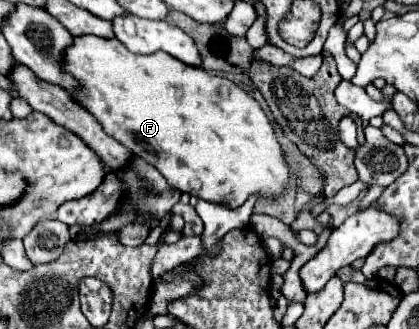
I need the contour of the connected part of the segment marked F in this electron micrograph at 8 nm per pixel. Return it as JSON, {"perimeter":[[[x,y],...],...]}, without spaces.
{"perimeter":[[[76,36],[72,42],[74,44],[64,50],[60,64],[62,72],[68,72],[78,82],[76,92],[70,92],[70,96],[100,122],[104,132],[152,164],[172,188],[202,200],[220,200],[230,206],[240,206],[250,194],[276,196],[282,192],[290,168],[266,114],[240,86],[228,78],[212,76],[202,68],[192,68],[166,52],[148,56],[132,54],[116,38],[102,40],[100,36]]]}

